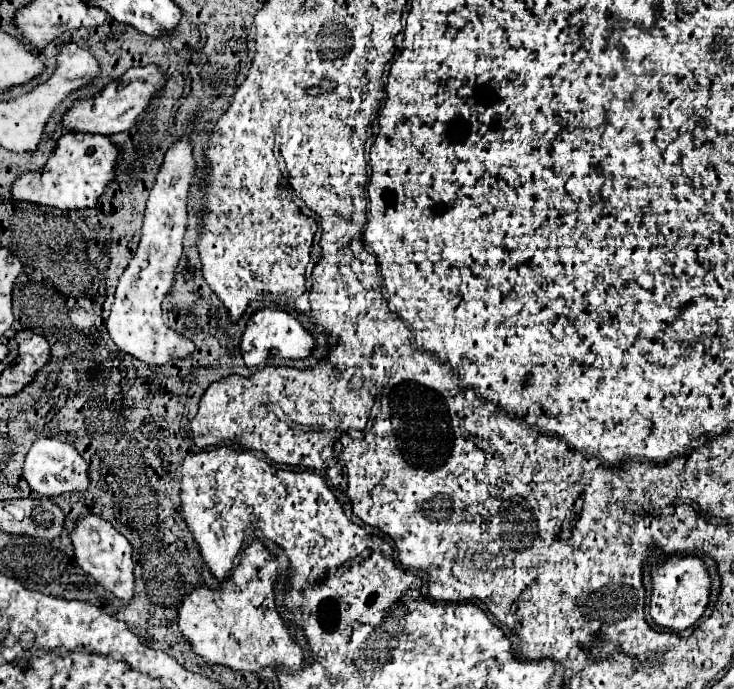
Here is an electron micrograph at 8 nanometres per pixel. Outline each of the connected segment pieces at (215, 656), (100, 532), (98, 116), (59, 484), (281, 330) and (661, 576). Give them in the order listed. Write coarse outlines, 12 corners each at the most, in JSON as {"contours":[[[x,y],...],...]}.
{"contours":[[[254,542],[178,624],[210,664],[300,670],[274,604],[278,560]],[[96,516],[70,538],[80,568],[116,598],[134,596],[130,542]],[[154,64],[130,68],[64,116],[76,132],[130,130],[166,86]],[[42,438],[24,478],[44,498],[84,492],[88,464],[72,444]],[[256,312],[242,356],[256,368],[272,356],[304,360],[316,340],[294,316]],[[698,556],[652,566],[652,620],[680,634],[710,602]]]}

